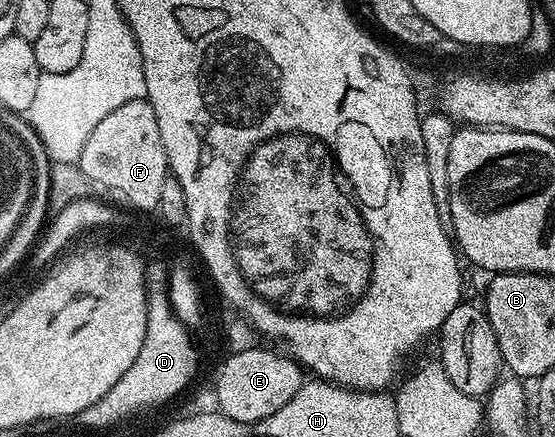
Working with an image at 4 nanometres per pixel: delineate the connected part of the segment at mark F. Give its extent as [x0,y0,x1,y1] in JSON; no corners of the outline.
[78,99,169,212]

